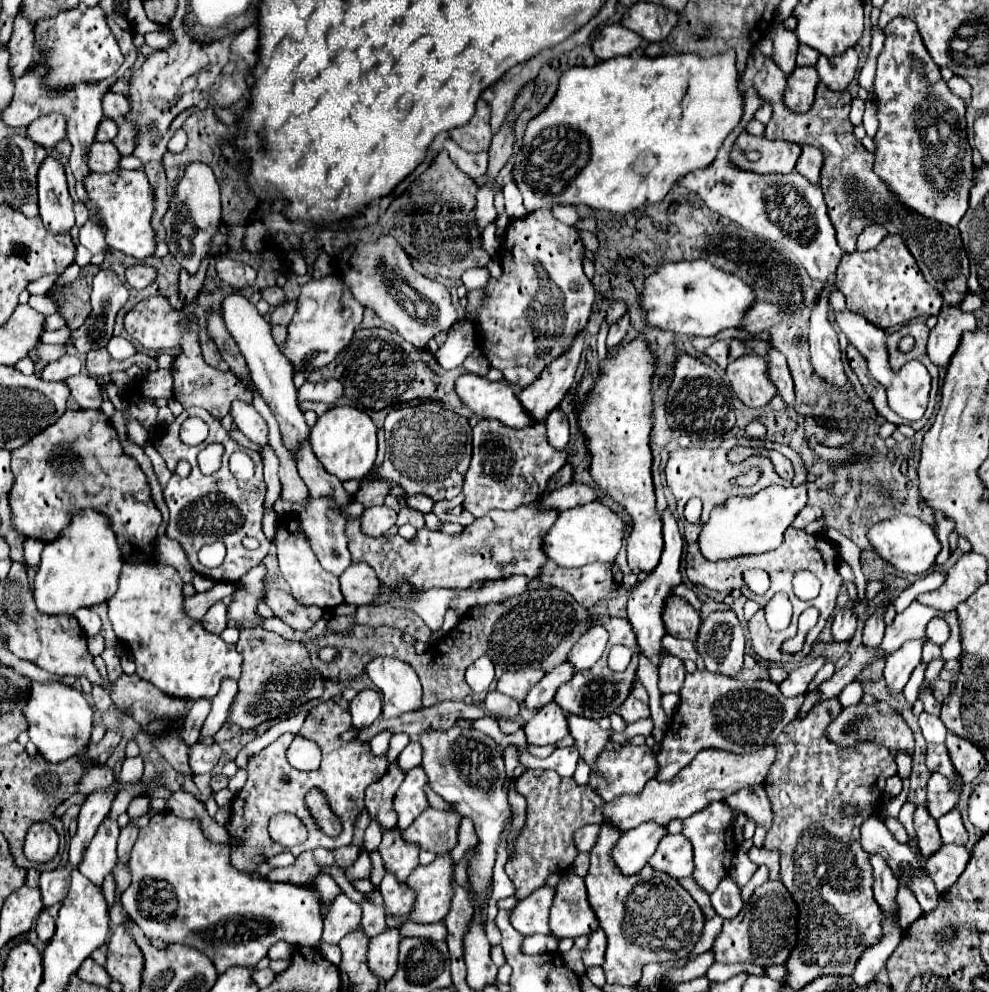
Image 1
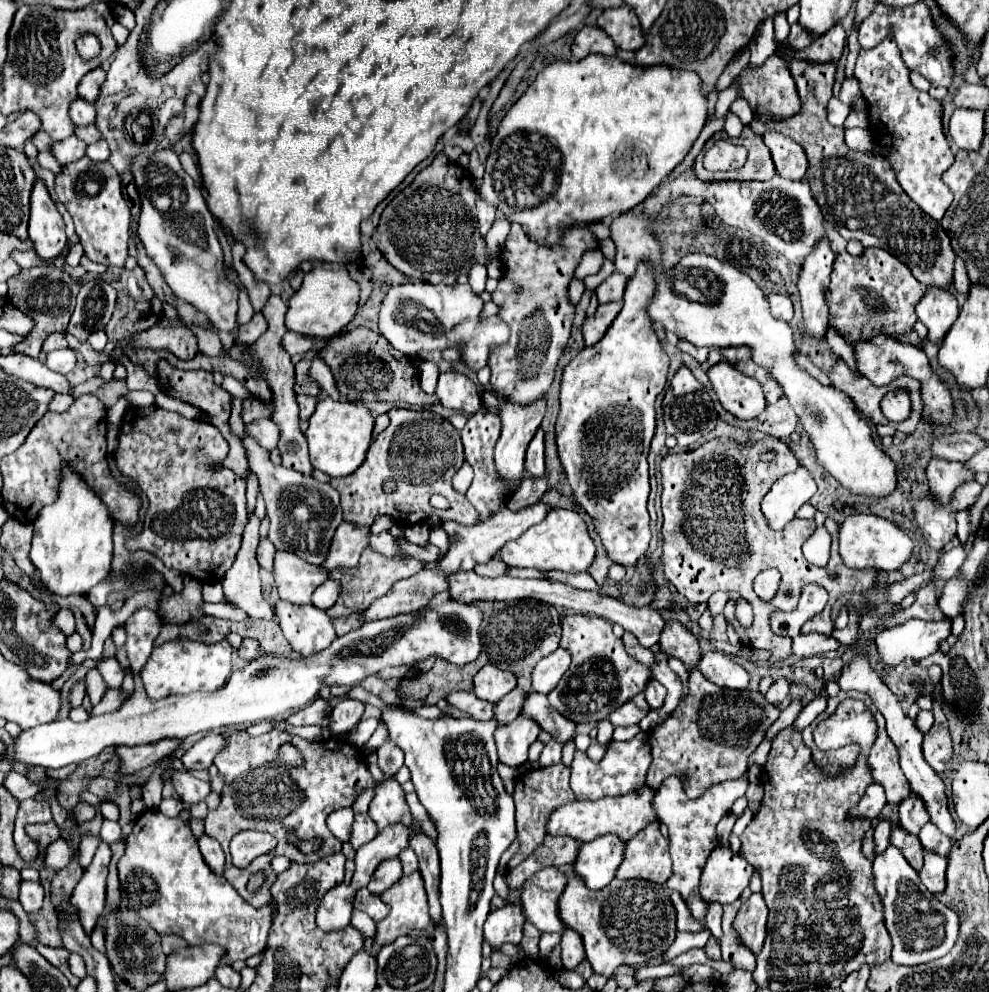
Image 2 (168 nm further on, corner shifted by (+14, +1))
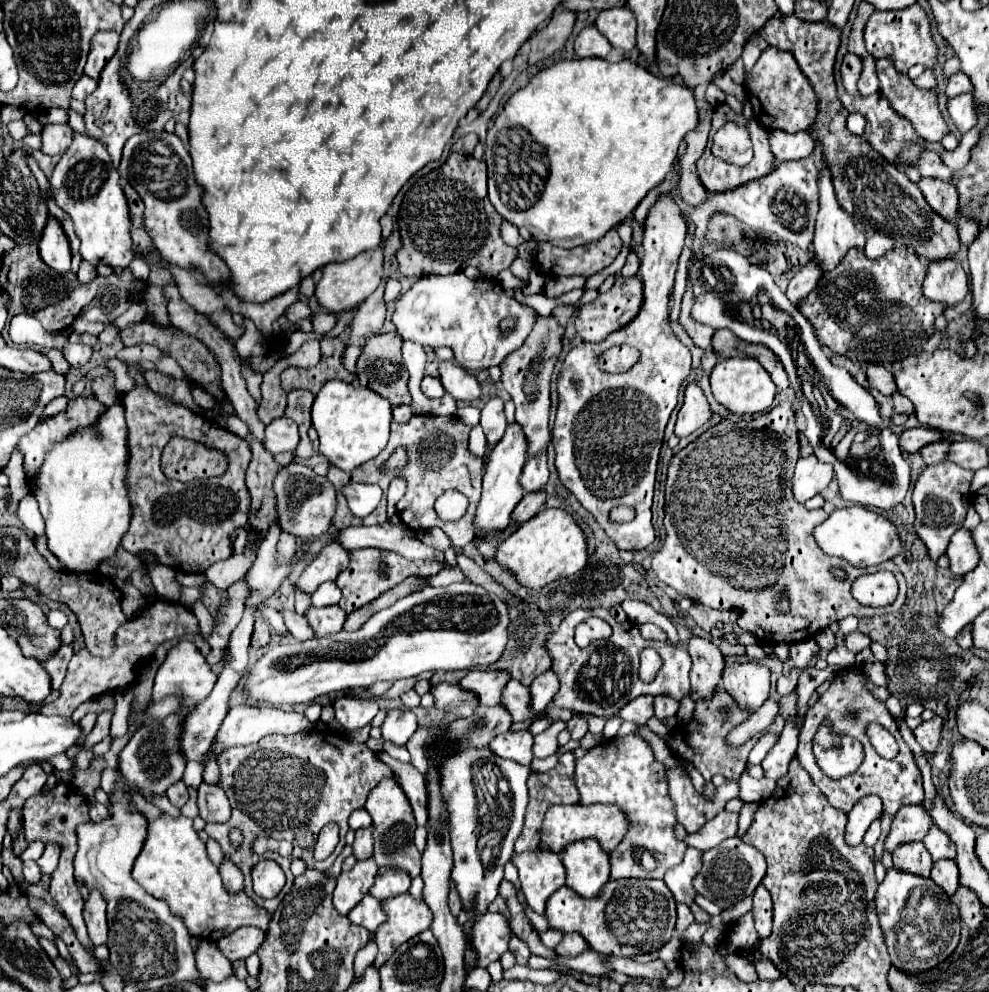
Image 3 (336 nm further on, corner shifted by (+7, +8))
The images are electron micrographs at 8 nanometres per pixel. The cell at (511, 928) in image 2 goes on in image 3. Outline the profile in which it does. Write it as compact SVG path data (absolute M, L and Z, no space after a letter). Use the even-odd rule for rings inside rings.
M486 912L472 928L472 946L478 952L476 966L488 966L498 960L508 950L510 934L512 930L504 914Z

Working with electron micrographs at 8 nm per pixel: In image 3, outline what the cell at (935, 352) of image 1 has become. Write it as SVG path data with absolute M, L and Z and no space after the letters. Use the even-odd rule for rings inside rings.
M948 258L932 262L924 280L924 296L948 308L960 304L968 294L968 276L962 266Z

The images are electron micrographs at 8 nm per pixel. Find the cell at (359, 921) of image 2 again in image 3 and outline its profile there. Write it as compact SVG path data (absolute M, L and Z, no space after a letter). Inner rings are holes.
M372 934L370 940L368 940L368 944L364 948L360 948L358 954L356 954L356 960L354 960L354 972L356 972L356 976L362 972L362 968L366 968L368 964L372 964L374 958L376 958L376 942L374 942L374 934Z

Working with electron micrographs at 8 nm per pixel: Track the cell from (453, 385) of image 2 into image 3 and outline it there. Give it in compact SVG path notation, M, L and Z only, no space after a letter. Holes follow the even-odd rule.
M452 360L440 362L440 382L444 390L460 402L474 402L482 394L478 378L466 368L454 364Z

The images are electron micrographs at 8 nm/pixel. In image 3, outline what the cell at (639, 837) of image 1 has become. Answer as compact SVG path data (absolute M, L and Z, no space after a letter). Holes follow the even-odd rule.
M596 840L568 844L562 862L566 866L566 886L584 898L594 898L610 880L610 852L604 852Z

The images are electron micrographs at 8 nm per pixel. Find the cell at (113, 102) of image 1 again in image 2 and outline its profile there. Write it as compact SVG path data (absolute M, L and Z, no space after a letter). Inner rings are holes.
M97 67L97 69L89 71L89 73L81 79L81 83L77 85L79 97L83 97L85 101L93 103L93 99L97 99L97 91L99 91L101 83L105 81L105 75L107 75L107 73L105 73L103 67Z

